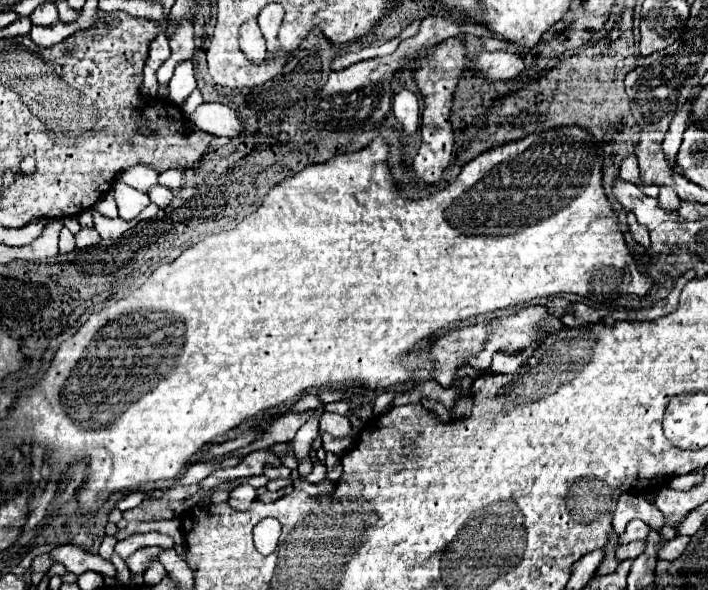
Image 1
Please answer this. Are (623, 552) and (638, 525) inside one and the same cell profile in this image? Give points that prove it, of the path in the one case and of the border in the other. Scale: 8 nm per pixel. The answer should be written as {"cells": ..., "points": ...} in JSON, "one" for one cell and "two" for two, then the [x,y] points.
{"cells":"two","points":[[620,546],[630,544],[631,542],[636,542],[637,540],[645,541]]}

